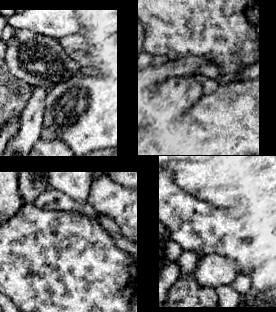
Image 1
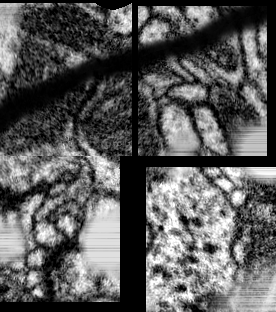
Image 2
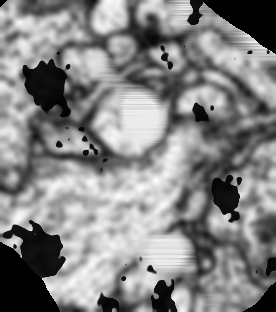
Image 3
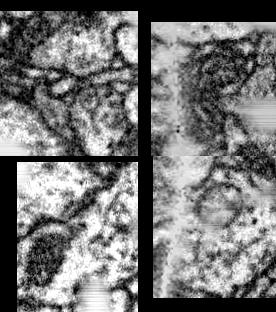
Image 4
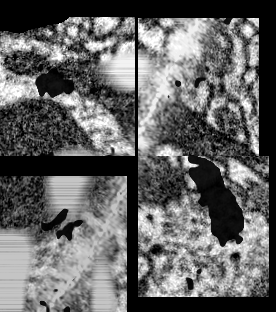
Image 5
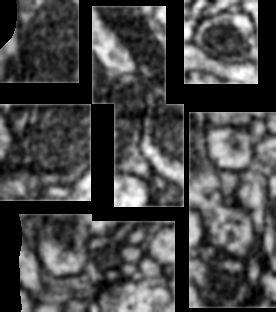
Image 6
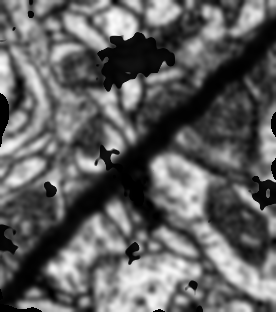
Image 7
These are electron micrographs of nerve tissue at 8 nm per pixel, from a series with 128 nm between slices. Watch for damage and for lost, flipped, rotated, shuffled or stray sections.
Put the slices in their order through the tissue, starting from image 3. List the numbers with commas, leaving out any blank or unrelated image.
3, 1, 4, 7, 6, 2, 5

